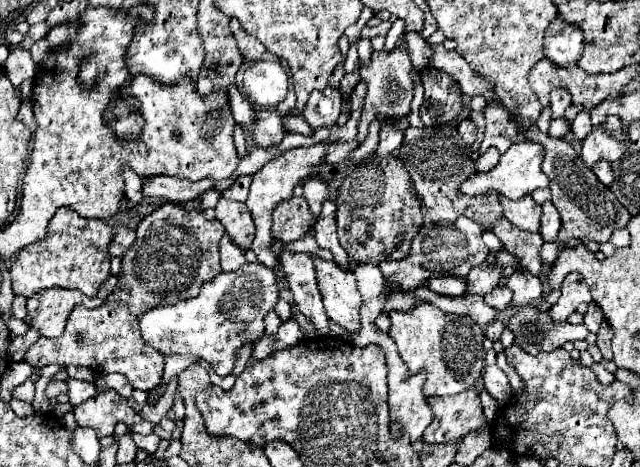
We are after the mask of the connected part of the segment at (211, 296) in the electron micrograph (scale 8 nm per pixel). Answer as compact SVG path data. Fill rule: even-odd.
M259 261L243 265L237 273L221 273L213 281L205 283L201 287L201 293L193 299L179 301L175 305L163 305L147 311L141 319L141 335L143 339L159 349L165 355L195 355L199 359L205 359L217 375L229 375L233 371L233 357L235 351L257 337L263 335L263 319L265 315L275 307L275 301L279 297L279 289L275 283L275 275L271 269L261 265Z

